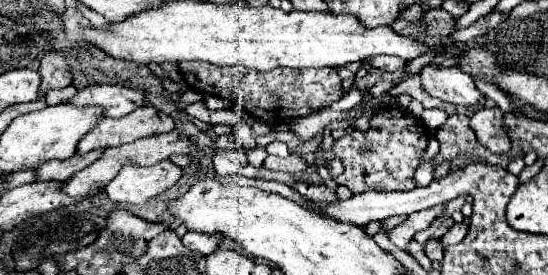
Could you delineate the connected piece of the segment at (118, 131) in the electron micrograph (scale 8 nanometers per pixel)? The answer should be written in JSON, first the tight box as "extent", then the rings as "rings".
{"extent":[78,107,174,155],"rings":[[[138,107],[136,111],[120,117],[108,119],[102,117],[92,131],[88,131],[78,143],[78,155],[90,153],[94,149],[116,147],[122,143],[132,143],[140,137],[160,135],[174,129],[174,119],[164,115],[154,107]]]}

